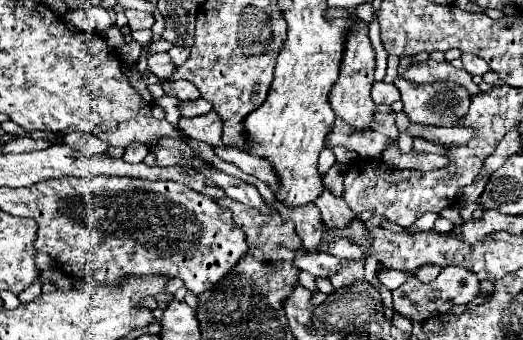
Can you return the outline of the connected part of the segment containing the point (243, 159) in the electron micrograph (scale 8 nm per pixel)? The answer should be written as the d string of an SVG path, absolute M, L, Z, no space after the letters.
M218 146L214 148L216 150L216 156L220 156L222 160L228 160L232 164L236 164L240 170L244 170L246 174L254 174L256 178L260 178L262 182L266 182L272 190L278 188L278 180L276 180L276 172L272 170L270 162L266 162L264 158L258 158L258 156L252 156L244 150L238 150L238 148L224 148L224 146Z

